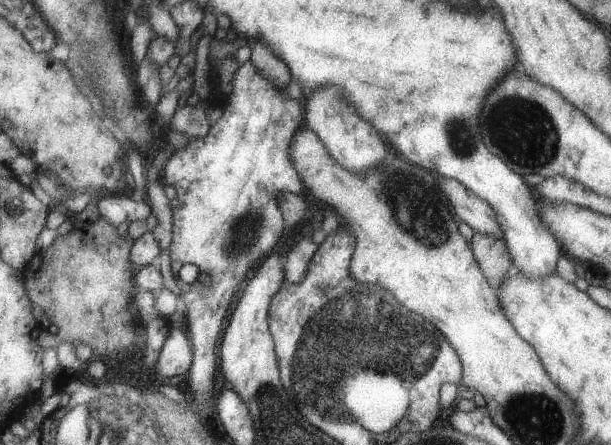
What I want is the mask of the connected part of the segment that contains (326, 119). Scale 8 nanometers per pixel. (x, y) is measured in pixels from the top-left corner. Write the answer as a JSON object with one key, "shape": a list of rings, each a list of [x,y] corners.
{"shape":[[[339,85],[310,91],[306,108],[306,123],[320,134],[328,149],[331,149],[332,155],[348,171],[363,174],[386,160],[386,147],[381,133],[358,113],[354,105],[345,100],[344,92],[341,92]]]}

